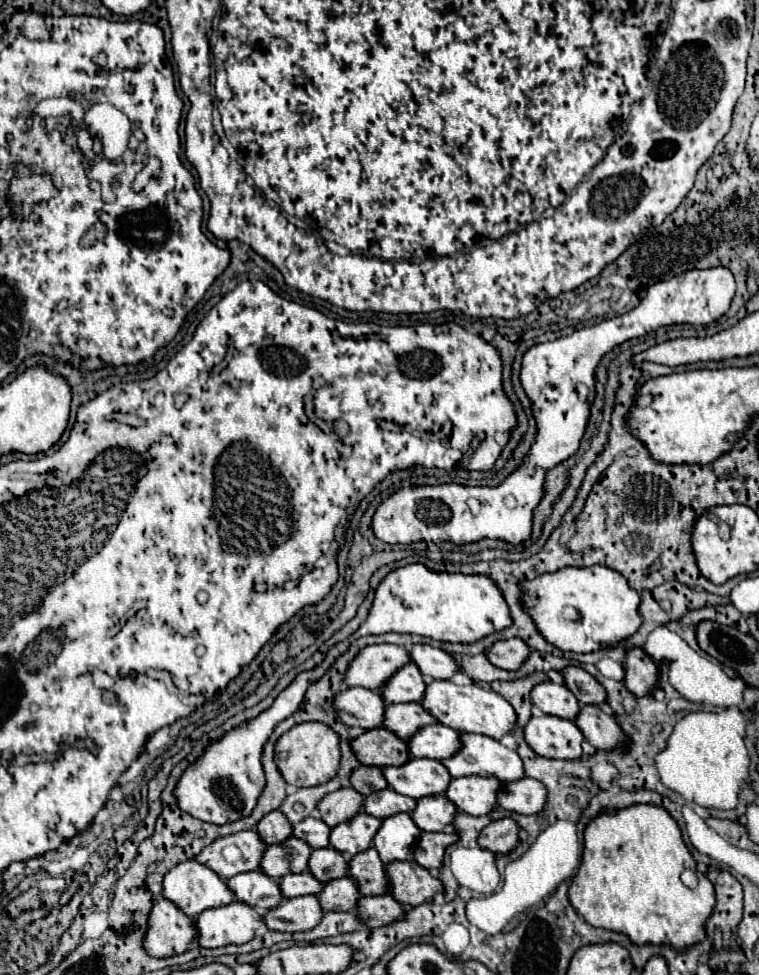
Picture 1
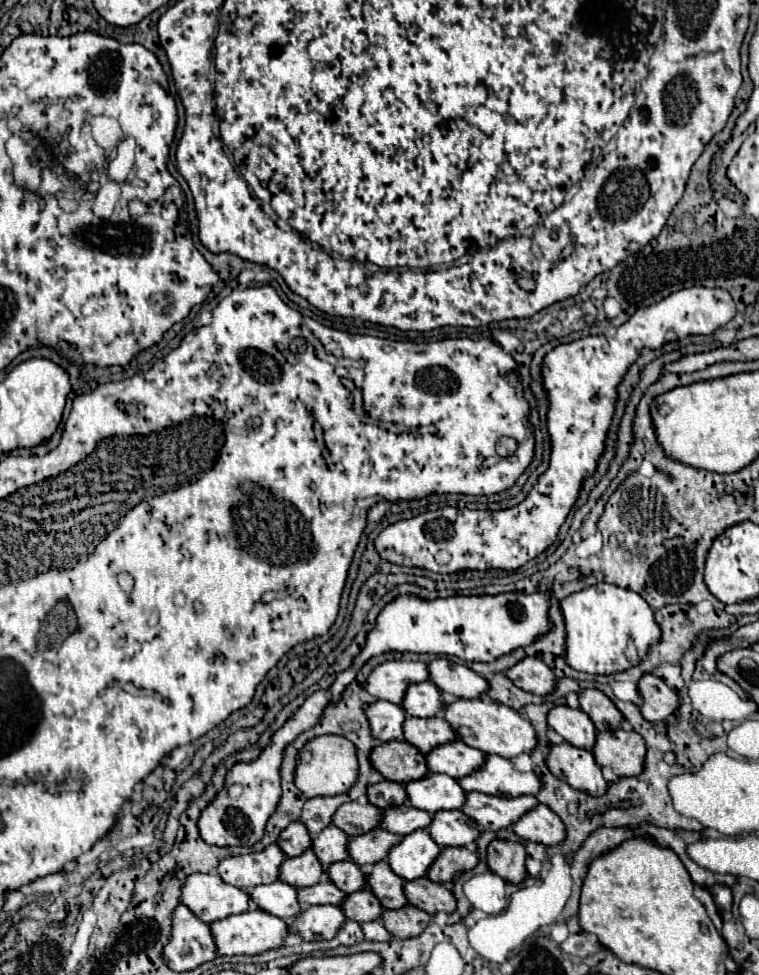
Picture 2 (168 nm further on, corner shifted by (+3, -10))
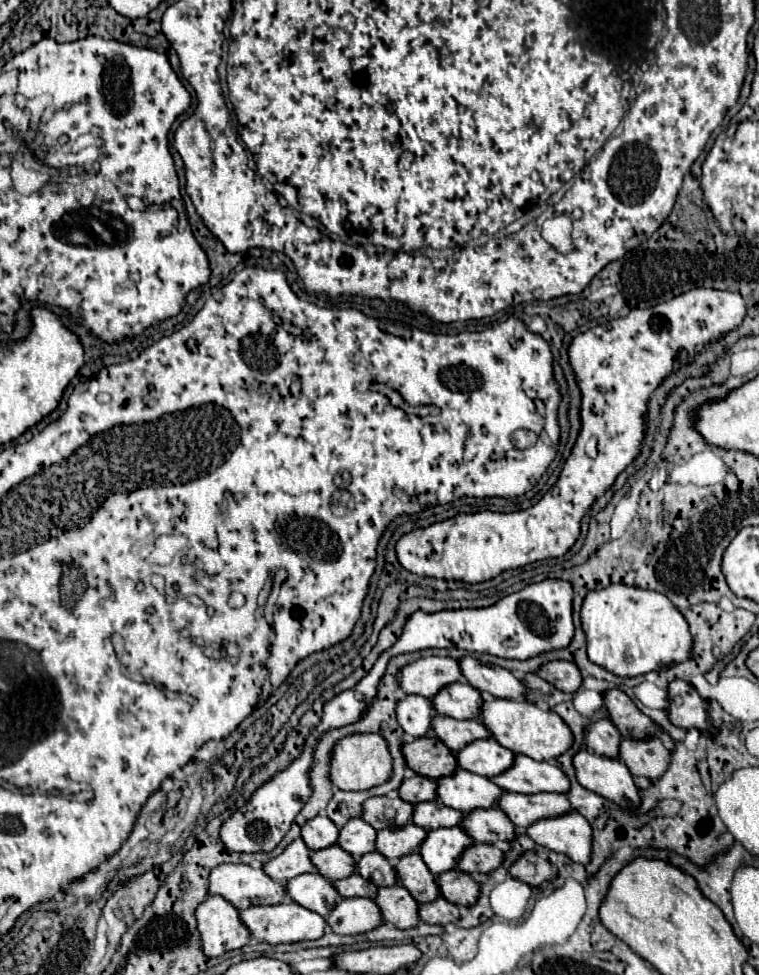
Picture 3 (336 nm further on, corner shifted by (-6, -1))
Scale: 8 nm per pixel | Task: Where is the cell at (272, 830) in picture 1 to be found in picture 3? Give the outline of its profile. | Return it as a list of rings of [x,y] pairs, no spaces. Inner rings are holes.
[[[315,816],[303,826],[301,838],[309,850],[323,850],[337,842],[339,828],[327,816]]]

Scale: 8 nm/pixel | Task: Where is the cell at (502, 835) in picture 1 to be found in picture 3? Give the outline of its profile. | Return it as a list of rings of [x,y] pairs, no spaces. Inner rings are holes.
[[[525,852],[511,868],[509,874],[531,888],[539,888],[543,882],[551,882],[557,878],[557,870],[537,852]]]

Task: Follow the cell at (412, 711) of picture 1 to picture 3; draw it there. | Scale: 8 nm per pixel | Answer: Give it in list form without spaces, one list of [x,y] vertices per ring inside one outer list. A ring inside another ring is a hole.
[[[433,716],[433,734],[451,750],[459,752],[475,740],[491,738],[489,728],[481,720],[455,720],[449,716]]]

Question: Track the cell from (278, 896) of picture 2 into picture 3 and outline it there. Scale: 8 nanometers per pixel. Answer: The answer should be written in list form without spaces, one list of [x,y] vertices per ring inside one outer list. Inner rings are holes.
[[[319,872],[301,874],[287,884],[287,894],[301,906],[321,914],[323,918],[329,916],[331,908],[335,908],[337,900],[341,898],[337,888],[331,880],[323,878]]]

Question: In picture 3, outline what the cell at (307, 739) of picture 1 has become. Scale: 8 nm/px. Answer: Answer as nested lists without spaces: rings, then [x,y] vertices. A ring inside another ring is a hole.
[[[357,734],[347,736],[337,742],[331,760],[331,782],[339,790],[369,790],[373,786],[385,784],[391,778],[393,760],[387,748],[387,740],[379,734]]]

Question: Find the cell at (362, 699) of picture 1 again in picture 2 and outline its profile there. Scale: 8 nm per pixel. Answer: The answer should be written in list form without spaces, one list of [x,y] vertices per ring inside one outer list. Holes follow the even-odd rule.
[[[376,701],[366,707],[366,717],[370,723],[370,733],[378,741],[402,741],[402,723],[404,723],[404,709],[390,701]]]

